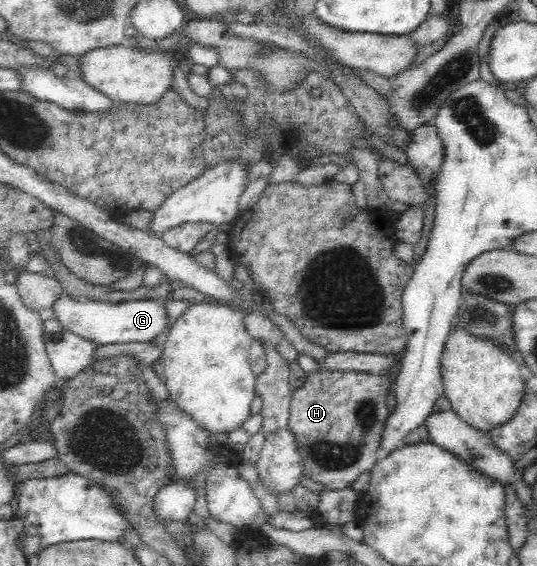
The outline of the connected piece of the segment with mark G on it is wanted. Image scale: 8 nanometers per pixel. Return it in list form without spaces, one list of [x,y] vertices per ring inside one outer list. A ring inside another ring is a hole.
[[[63,294],[53,302],[54,318],[61,326],[76,336],[95,342],[98,346],[105,344],[121,344],[127,342],[150,342],[164,337],[169,329],[169,318],[161,300],[143,299],[127,300],[127,302],[111,302],[90,300],[85,297],[72,298]]]

